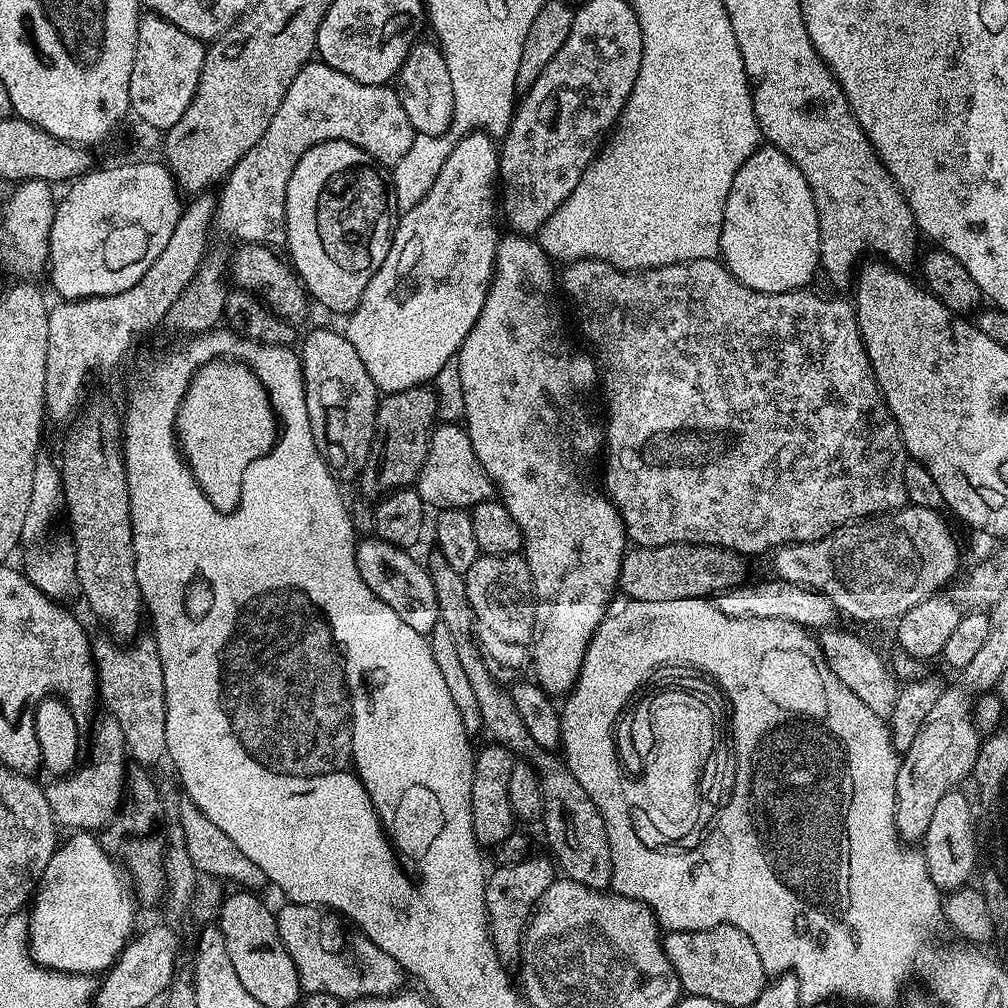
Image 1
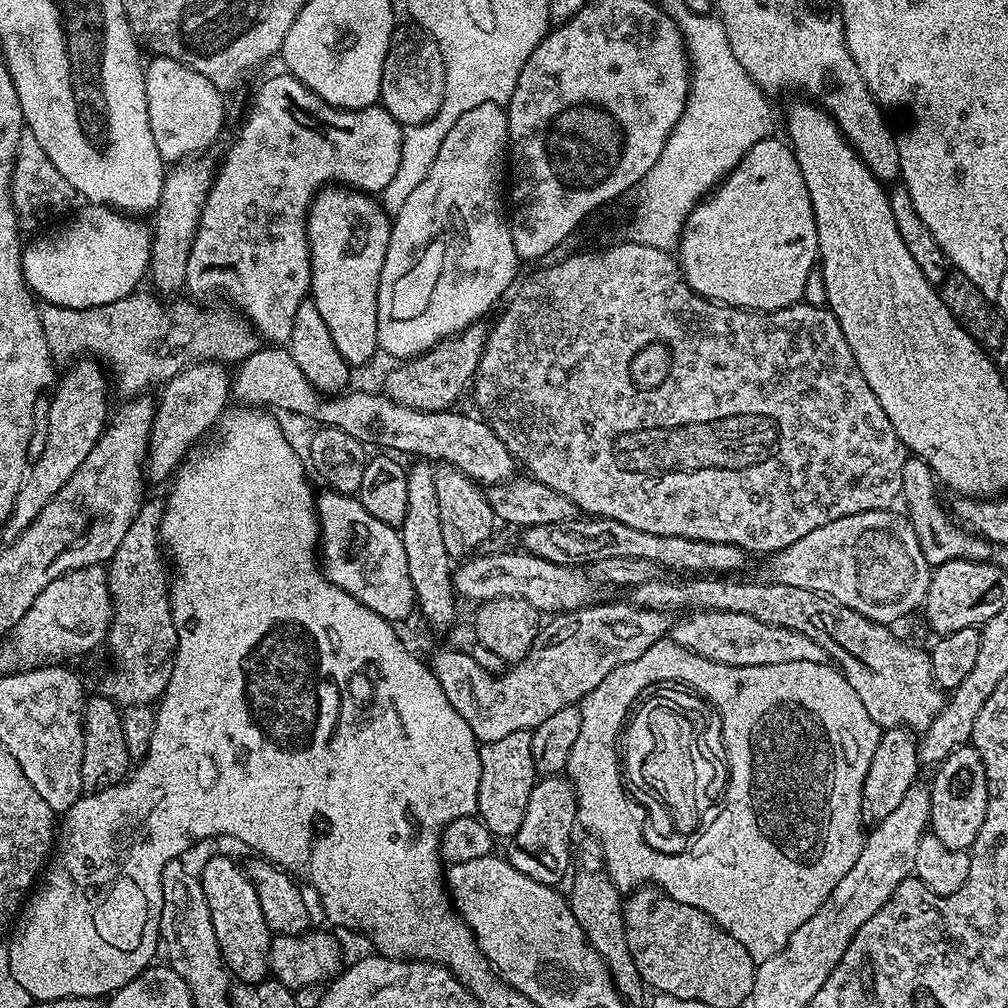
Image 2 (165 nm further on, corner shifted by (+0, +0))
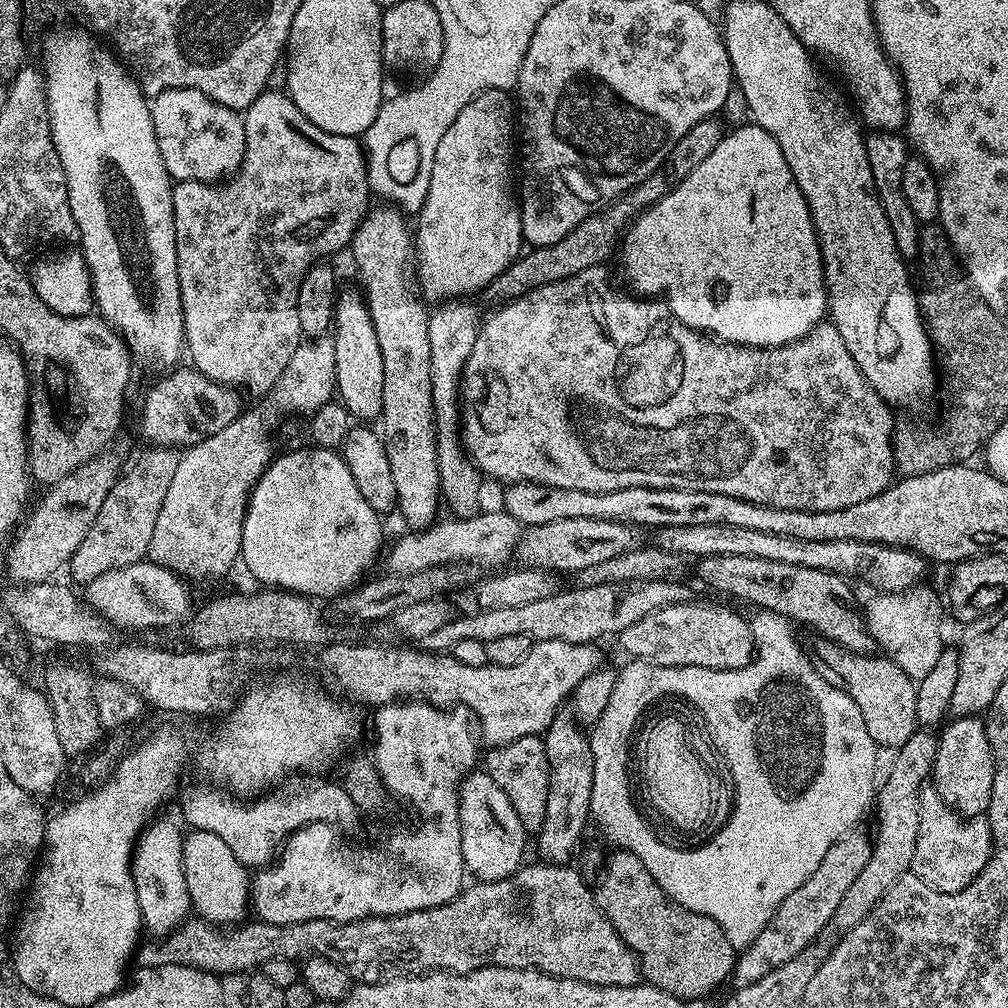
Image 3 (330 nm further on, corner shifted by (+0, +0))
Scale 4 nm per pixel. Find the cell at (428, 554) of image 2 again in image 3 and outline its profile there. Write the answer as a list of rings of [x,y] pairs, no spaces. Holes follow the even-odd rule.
[[[373,207],[365,212],[352,235],[350,253],[360,275],[359,287],[370,310],[374,334],[378,336],[378,350],[382,352],[382,410],[378,428],[386,446],[386,458],[390,460],[398,512],[404,515],[409,529],[423,530],[437,519],[436,500],[441,495],[430,382],[430,312],[414,279],[413,229],[404,221],[406,216],[401,209],[380,207],[384,208]]]

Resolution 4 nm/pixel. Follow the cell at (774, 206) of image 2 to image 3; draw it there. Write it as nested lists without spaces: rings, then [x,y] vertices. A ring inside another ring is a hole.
[[[754,122],[741,123],[733,132],[732,129],[725,131],[718,146],[710,150],[710,158],[705,158],[696,169],[690,170],[683,182],[673,186],[657,204],[644,209],[628,225],[618,248],[618,256],[619,252],[620,260],[624,263],[624,272],[632,283],[633,293],[643,294],[648,298],[663,297],[672,307],[674,315],[686,326],[726,344],[741,344],[747,348],[777,348],[802,339],[825,319],[828,312],[828,288],[824,284],[820,240],[816,236],[808,203],[798,182],[794,182],[794,174],[790,174],[790,166],[786,166],[786,158],[782,158],[782,150],[778,150],[778,142],[774,142],[774,138],[770,138],[770,134],[766,134],[766,130],[762,130]]]

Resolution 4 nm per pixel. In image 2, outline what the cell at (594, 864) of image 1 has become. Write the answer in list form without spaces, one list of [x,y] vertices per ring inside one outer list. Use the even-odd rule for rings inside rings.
[[[603,870],[580,872],[576,877],[574,876],[571,877],[573,880],[570,903],[574,918],[578,918],[578,926],[582,926],[590,946],[594,946],[594,950],[602,958],[602,962],[606,962],[608,973],[612,975],[612,984],[620,999],[628,1006],[642,1003],[646,985],[638,974],[638,966],[634,966],[634,962],[630,958],[630,946],[626,946],[625,897],[614,886],[608,873]]]

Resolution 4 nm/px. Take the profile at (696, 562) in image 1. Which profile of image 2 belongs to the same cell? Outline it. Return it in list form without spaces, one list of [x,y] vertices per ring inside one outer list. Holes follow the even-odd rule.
[[[517,550],[517,552],[494,552],[490,556],[482,555],[476,554],[465,559],[452,573],[452,585],[461,601],[473,600],[473,605],[480,606],[486,600],[496,601],[498,598],[514,598],[515,600],[530,602],[530,606],[534,606],[536,611],[541,614],[573,612],[579,608],[586,608],[589,604],[597,603],[597,585],[588,577],[588,573],[583,567],[546,562],[546,558],[538,558],[532,553],[523,550]]]

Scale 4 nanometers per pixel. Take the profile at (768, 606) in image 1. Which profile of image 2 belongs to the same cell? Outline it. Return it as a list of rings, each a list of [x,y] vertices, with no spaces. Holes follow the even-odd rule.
[[[597,602],[589,604],[586,608],[579,608],[573,612],[562,612],[551,617],[552,620],[541,627],[540,632],[534,638],[534,646],[526,654],[526,658],[515,661],[507,670],[497,674],[482,670],[478,662],[474,662],[471,651],[455,652],[448,648],[445,652],[436,652],[430,659],[432,673],[438,678],[446,698],[450,698],[450,706],[466,718],[468,725],[474,730],[477,741],[480,744],[498,742],[498,738],[506,738],[514,730],[529,730],[542,726],[550,714],[562,710],[562,706],[571,704],[579,705],[584,695],[610,670],[622,666],[626,662],[634,662],[634,658],[642,658],[650,646],[654,646],[660,640],[665,639],[672,631],[673,617],[665,610],[650,610],[649,608],[637,608],[631,602],[625,604],[603,604]]]

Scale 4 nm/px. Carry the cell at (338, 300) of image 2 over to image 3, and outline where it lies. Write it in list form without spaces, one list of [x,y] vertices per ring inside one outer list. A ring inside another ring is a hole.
[[[341,291],[337,295],[331,327],[336,371],[335,395],[349,417],[356,419],[357,416],[360,422],[379,421],[382,410],[382,352],[378,350],[378,336],[374,334],[368,304],[359,291]]]

